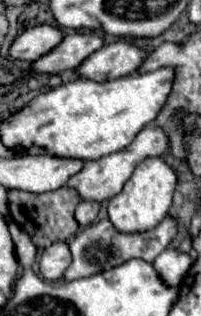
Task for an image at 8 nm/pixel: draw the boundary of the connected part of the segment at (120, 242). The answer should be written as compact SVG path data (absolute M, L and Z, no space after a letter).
M165 217L151 233L137 233L137 235L119 233L119 231L115 231L115 227L111 225L109 219L101 219L101 221L93 223L93 225L81 229L69 241L73 263L65 271L65 281L73 281L73 279L81 279L81 277L101 273L101 271L117 267L117 265L125 263L127 259L133 259L133 257L141 257L141 259L151 263L163 249L169 247L169 243L173 241L175 235L177 235L177 221L173 217Z

